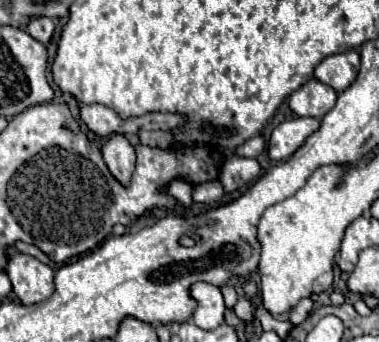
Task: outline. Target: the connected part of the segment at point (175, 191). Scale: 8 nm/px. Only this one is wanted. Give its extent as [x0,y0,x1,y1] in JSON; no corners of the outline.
[168,180,194,210]

